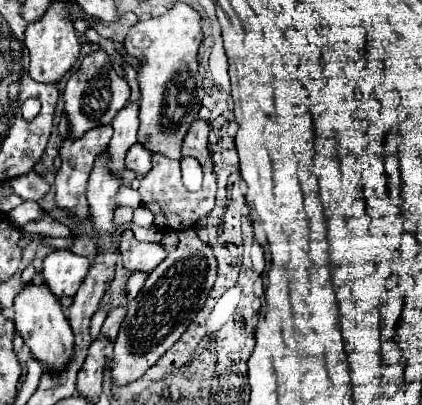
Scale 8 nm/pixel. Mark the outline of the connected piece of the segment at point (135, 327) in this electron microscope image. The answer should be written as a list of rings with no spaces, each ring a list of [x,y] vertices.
[[[194,228],[182,230],[180,234],[180,244],[150,272],[142,292],[128,304],[128,314],[122,322],[120,334],[114,342],[114,356],[112,356],[112,380],[118,386],[124,386],[136,378],[140,378],[188,328],[188,324],[194,320],[194,316],[200,312],[200,308],[204,306],[214,282],[216,282],[216,274],[218,274],[218,262],[214,256],[214,250],[210,244],[204,244]]]

